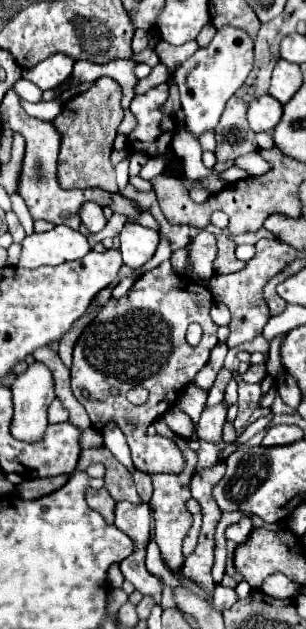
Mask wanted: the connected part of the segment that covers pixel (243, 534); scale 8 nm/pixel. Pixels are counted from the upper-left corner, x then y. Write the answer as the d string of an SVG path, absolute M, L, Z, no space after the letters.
M244 516L238 524L232 524L226 530L226 538L232 540L232 542L236 542L236 544L244 544L244 542L248 542L250 532L252 532L252 522L250 522L248 516Z

